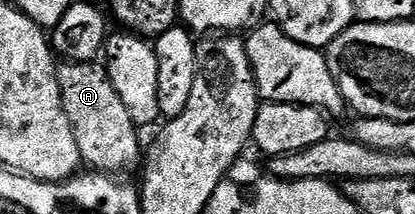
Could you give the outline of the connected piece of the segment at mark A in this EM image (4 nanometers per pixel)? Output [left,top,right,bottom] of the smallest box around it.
[57,62,143,176]

